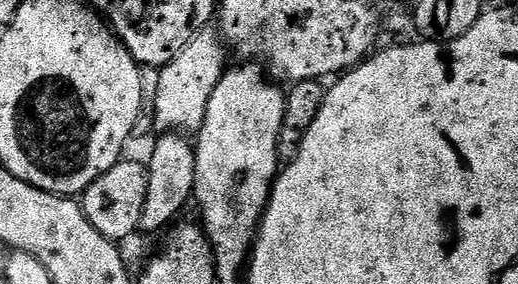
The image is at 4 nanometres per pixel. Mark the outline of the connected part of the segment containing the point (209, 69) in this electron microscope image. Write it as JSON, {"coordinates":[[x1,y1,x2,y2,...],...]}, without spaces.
{"coordinates":[[210,26,201,29,183,51,158,71,153,112,160,131,200,131,205,122,207,102,227,68,225,52,227,50,218,31]]}

